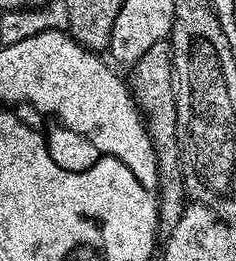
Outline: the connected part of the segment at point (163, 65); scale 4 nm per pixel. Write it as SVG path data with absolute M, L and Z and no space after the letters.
M167 40L154 43L141 59L131 66L132 75L128 86L132 91L137 108L148 126L148 135L155 149L156 170L159 173L160 207L159 228L163 234L171 233L188 206L188 196L184 187L183 165L180 148L177 147L177 107L172 93L171 46Z

